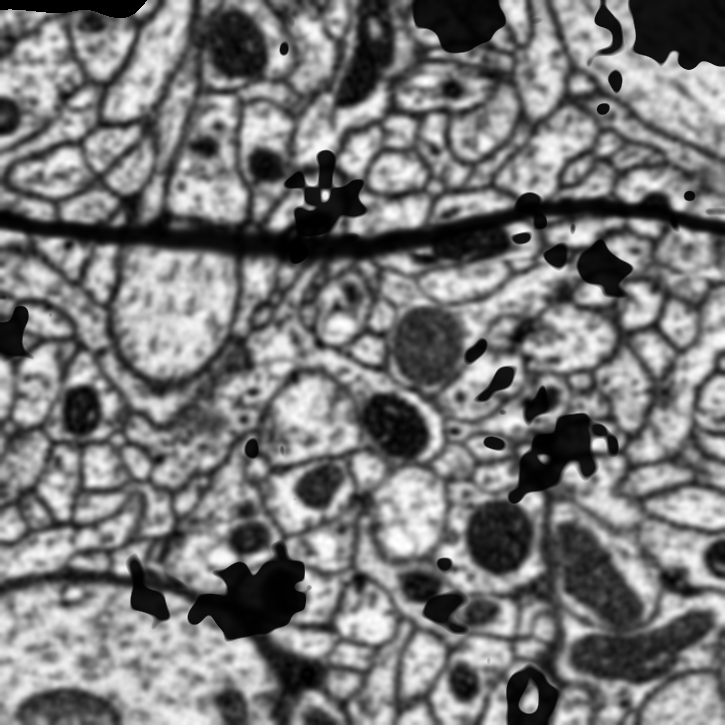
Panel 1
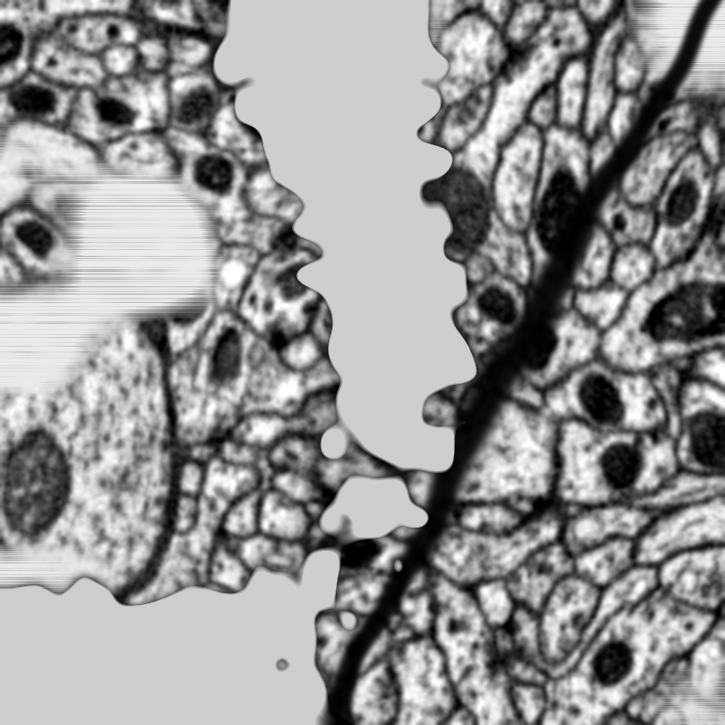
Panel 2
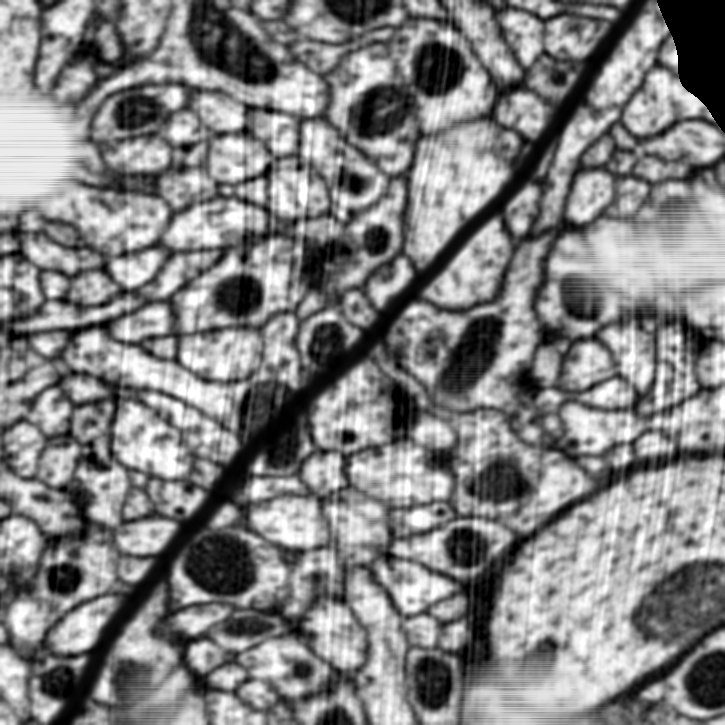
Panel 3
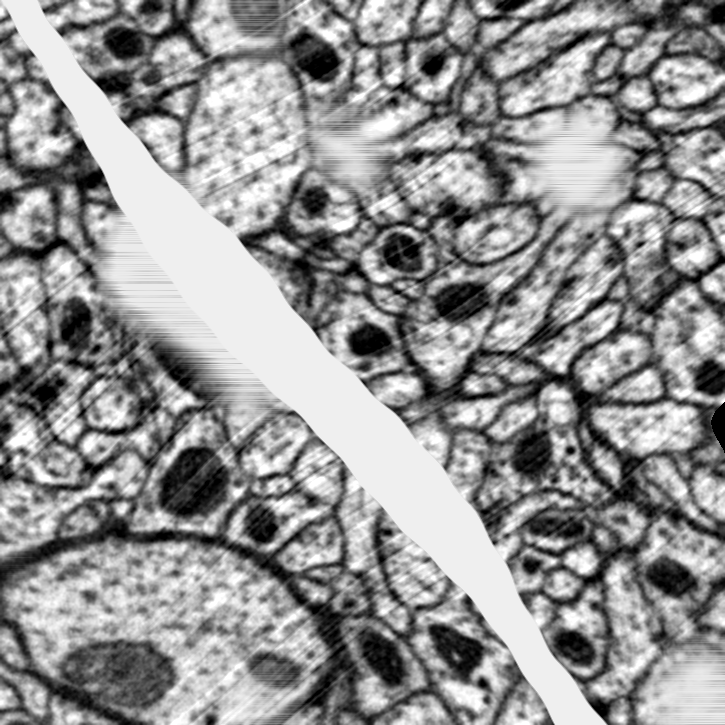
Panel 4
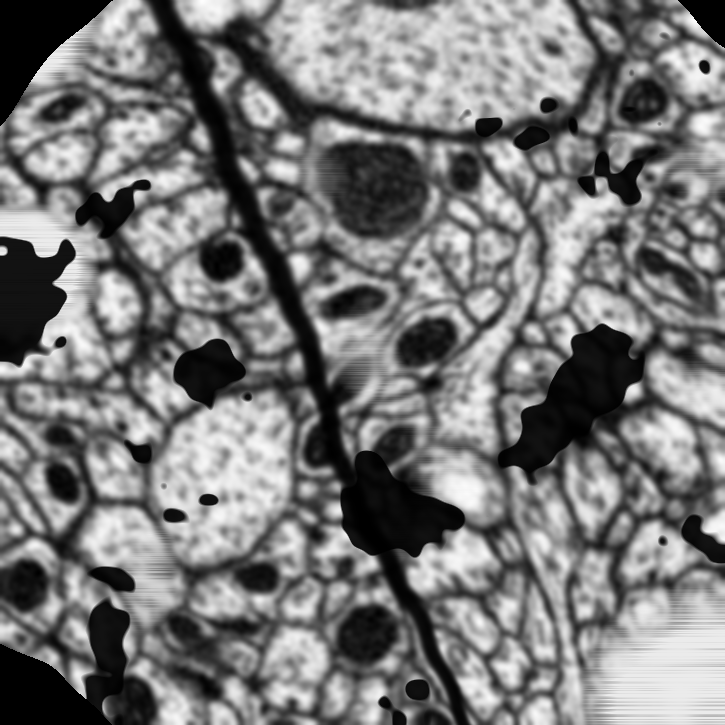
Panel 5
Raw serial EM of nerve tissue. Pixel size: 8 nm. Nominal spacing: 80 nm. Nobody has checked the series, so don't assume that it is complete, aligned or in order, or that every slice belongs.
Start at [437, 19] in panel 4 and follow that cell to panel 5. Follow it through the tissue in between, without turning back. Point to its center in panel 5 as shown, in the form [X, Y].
[337, 688]

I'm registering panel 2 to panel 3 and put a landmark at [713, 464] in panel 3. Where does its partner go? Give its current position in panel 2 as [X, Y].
[137, 551]

